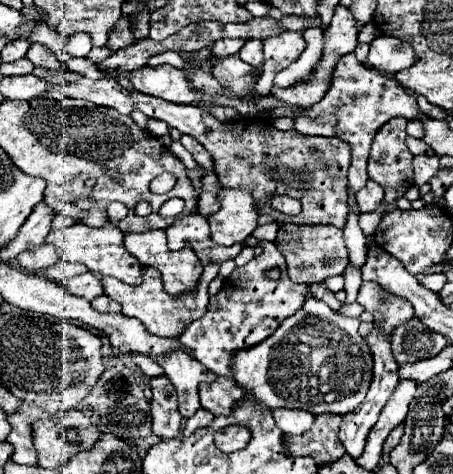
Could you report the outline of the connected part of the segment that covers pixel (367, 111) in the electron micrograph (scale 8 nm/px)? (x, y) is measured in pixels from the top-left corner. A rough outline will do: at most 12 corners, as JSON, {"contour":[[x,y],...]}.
{"contour":[[354,54],[294,128],[352,150],[348,188],[368,182],[374,134],[420,118],[416,98]]}

